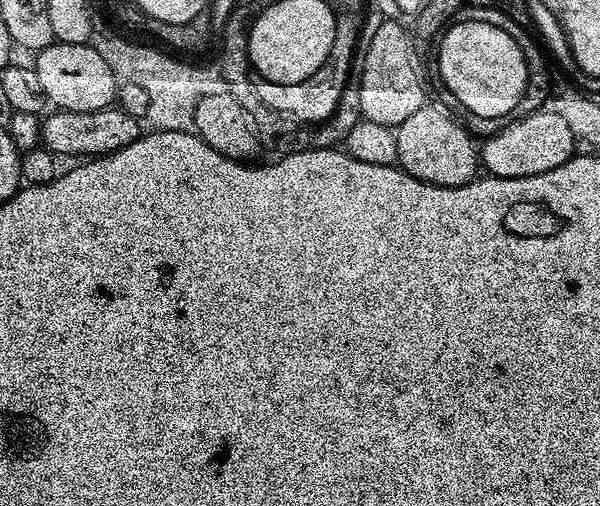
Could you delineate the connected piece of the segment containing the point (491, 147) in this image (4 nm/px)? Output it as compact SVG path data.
M534 109L529 112L523 119L518 119L515 123L507 125L503 131L498 131L486 144L480 147L480 163L483 168L493 178L511 179L512 177L532 177L536 173L548 173L548 169L556 169L560 165L564 165L573 159L576 154L576 140L572 129L568 129L568 125L561 117L556 117L556 113L552 113L549 109Z

